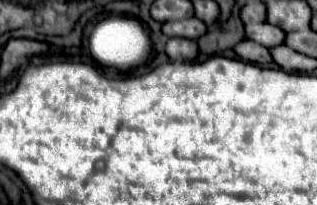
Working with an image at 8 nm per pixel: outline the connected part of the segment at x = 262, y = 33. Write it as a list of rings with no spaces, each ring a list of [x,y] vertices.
[[[249,23],[245,25],[245,31],[247,31],[247,39],[261,43],[265,47],[273,47],[275,43],[281,45],[285,39],[285,31],[269,23]]]

